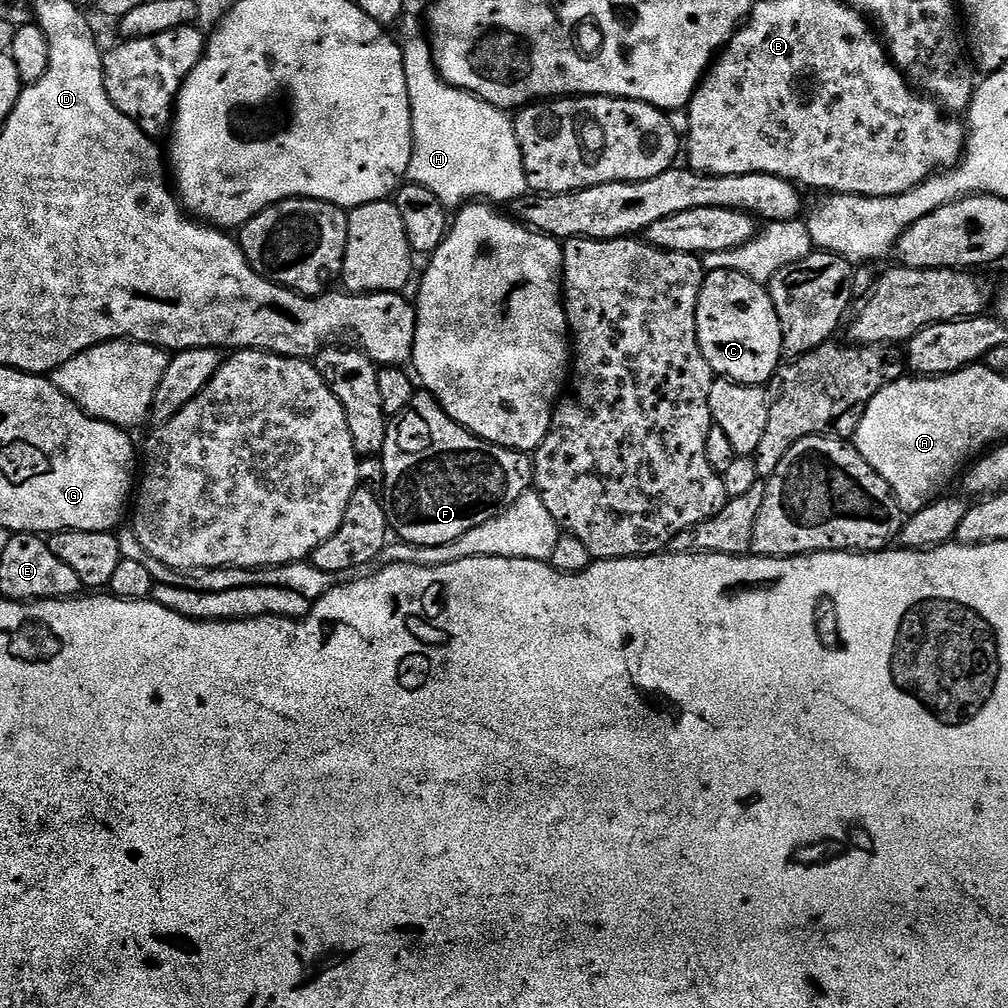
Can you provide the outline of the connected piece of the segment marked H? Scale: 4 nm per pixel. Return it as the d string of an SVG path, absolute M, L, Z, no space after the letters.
M406 14L400 19L398 31L412 111L412 161L407 179L426 186L452 210L485 198L500 206L503 200L511 202L525 195L529 186L513 117L441 78L432 61L432 45L421 17L419 20Z

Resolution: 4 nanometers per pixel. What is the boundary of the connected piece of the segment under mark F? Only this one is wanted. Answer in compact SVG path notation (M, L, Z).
M417 394L410 402L410 406L406 406L406 410L402 410L402 414L391 417L388 421L388 433L386 434L386 446L382 453L384 461L384 469L386 470L386 482L382 499L385 508L388 509L388 522L393 533L396 532L401 541L405 544L417 544L418 546L442 546L446 542L454 542L454 538L462 538L462 534L474 530L474 526L482 526L482 522L490 522L490 518L494 518L498 514L502 514L511 506L512 501L516 500L526 491L533 487L532 470L534 460L531 455L523 452L515 452L509 448L503 448L497 444L486 442L482 438L478 438L472 432L468 432L458 422L454 422L448 417L442 409L440 403L432 396L427 394Z

